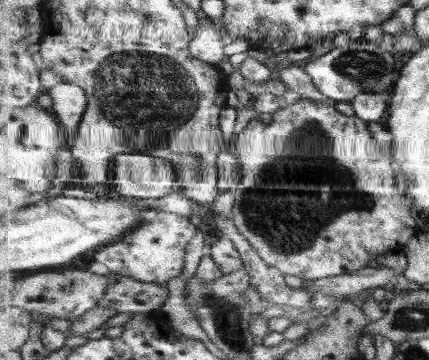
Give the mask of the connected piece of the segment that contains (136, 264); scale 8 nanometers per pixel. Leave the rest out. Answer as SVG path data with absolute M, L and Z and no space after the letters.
M160 211L146 218L145 222L123 241L99 248L94 260L106 266L113 274L163 285L175 277L183 278L187 245L195 235L197 235L197 225L190 218Z

